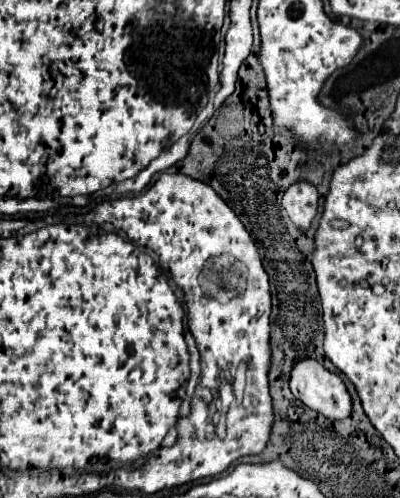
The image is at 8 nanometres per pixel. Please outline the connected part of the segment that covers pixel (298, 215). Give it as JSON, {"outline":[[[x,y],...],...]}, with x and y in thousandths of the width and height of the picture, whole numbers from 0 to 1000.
{"outline":[[[748,363],[713,384],[708,416],[748,464],[773,464],[793,432],[793,400],[793,380],[768,363]]]}

